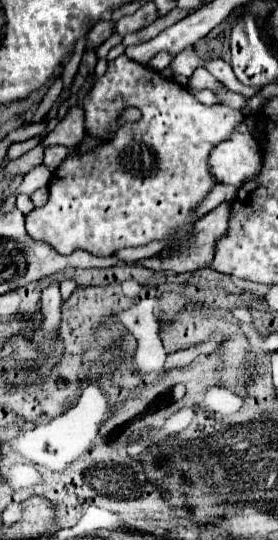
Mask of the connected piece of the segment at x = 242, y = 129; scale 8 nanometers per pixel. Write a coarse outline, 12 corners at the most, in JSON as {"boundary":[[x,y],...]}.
{"boundary":[[247,123],[213,147],[217,183],[235,187],[259,171],[259,145]]}

